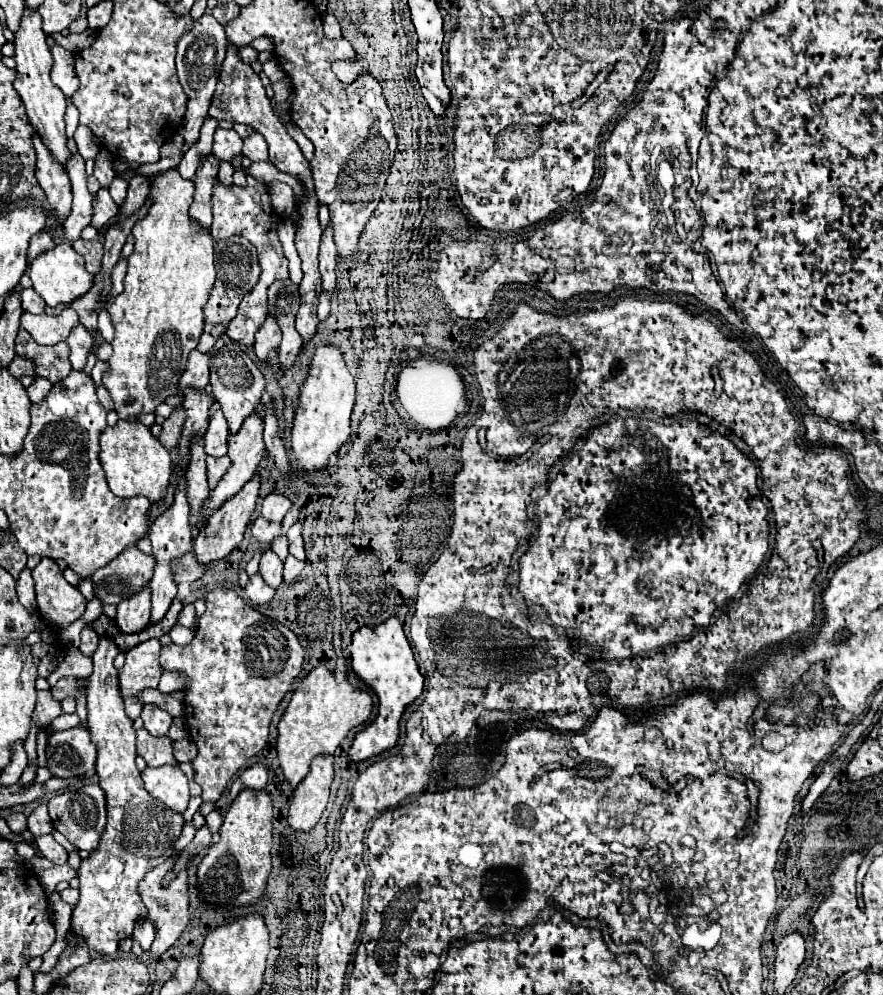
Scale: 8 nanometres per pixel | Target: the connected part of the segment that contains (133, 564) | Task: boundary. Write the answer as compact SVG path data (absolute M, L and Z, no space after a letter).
M136 546L126 548L110 564L90 576L94 594L102 604L118 604L138 592L152 576L154 556L140 552Z

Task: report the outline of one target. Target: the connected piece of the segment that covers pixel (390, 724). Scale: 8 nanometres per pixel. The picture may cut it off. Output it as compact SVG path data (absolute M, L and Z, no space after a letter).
M396 616L388 618L382 624L374 626L362 626L352 634L352 644L350 644L350 658L352 658L352 668L356 676L366 682L372 692L378 698L378 714L372 720L370 726L360 730L354 738L354 744L350 748L350 758L354 762L366 760L370 756L376 756L392 746L396 746L398 734L400 734L400 718L404 708L416 700L422 694L424 686L424 676L418 670L418 664L414 660L414 652L406 640L406 634L402 630L402 624L398 622Z

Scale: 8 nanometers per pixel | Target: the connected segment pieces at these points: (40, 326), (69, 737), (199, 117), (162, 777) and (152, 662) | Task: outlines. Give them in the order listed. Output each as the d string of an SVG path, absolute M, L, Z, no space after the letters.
M72 308L62 310L62 314L58 316L48 316L48 314L30 314L24 312L20 318L20 326L30 332L30 336L38 342L38 344L48 344L54 346L62 340L66 340L66 336L70 334L72 326L78 324L78 314Z
M76 726L48 736L46 760L52 776L58 778L86 776L94 772L96 748L90 742L88 730Z
M204 14L200 20L194 22L192 32L184 34L178 40L178 54L176 54L176 70L178 70L178 80L186 92L188 100L188 110L182 122L182 128L178 130L184 136L184 152L198 140L198 132L200 126L204 124L206 116L208 116L208 106L210 106L210 98L214 94L216 88L216 80L218 80L218 72L222 68L222 60L226 56L226 48L228 48L228 40L224 34L222 24L210 16Z
M178 766L144 768L142 770L142 780L146 784L146 790L154 798L162 800L174 812L180 812L180 814L184 812L184 804L188 804L190 791L189 784L186 784L188 778L184 776L184 772Z
M150 638L125 653L125 664L120 670L120 690L124 702L128 702L128 718L132 720L140 716L140 710L144 706L132 696L144 688L156 688L160 682L162 674L162 666L158 660L160 650L162 650L160 640Z

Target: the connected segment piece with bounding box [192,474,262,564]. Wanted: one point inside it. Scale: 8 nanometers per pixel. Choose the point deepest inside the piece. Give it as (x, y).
(222, 532)

